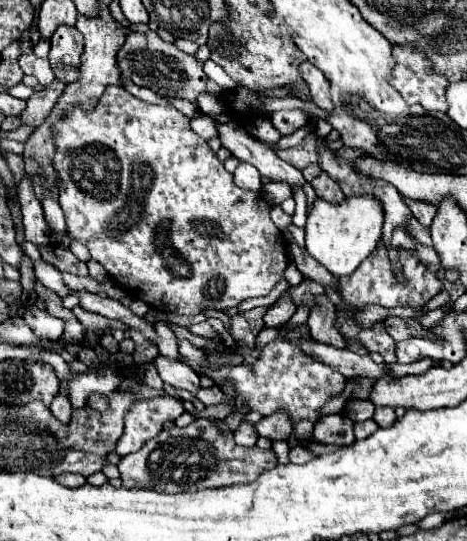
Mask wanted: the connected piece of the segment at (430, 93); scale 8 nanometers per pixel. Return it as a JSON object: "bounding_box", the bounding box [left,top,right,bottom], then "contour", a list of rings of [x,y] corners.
{"bounding_box":[392,46,448,112],"contour":[[[394,46],[394,58],[398,62],[392,76],[392,86],[408,100],[408,104],[420,104],[428,112],[446,112],[444,90],[448,80],[434,74],[430,60],[424,52],[412,46]]]}

